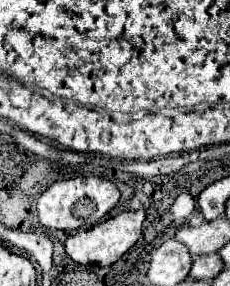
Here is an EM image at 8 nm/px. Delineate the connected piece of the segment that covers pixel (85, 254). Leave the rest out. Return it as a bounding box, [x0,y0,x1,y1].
[65,210,145,266]

